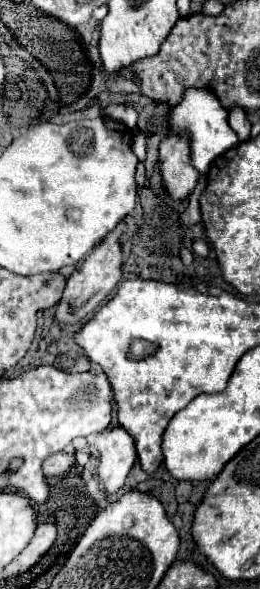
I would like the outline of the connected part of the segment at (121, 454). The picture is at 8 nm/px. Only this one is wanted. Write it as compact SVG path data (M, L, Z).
M116 427L110 433L90 435L88 443L98 447L100 465L98 465L98 491L102 495L114 495L122 489L128 471L136 463L136 447L132 437Z

